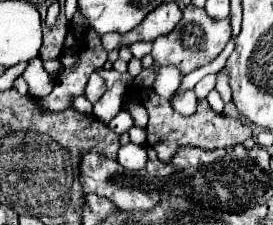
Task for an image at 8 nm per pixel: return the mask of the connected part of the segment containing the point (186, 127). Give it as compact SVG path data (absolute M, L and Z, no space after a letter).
M130 88L128 98L134 98L138 102L142 102L148 112L150 112L150 122L148 122L148 144L156 148L158 156L168 162L176 148L178 146L184 146L184 144L190 144L190 146L200 146L200 148L206 148L206 150L214 150L214 148L228 148L228 146L234 146L234 144L240 144L244 142L246 138L252 136L250 128L246 124L242 124L240 120L234 120L230 116L222 116L222 114L216 114L208 108L206 100L200 100L198 102L198 110L192 114L192 116L180 116L166 98L160 98L154 90L138 90L138 88Z

